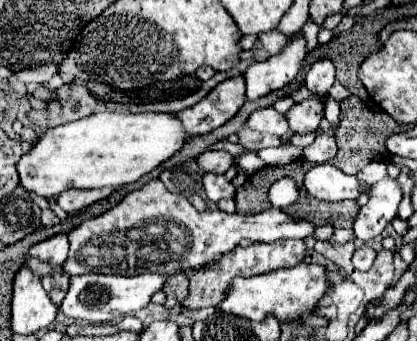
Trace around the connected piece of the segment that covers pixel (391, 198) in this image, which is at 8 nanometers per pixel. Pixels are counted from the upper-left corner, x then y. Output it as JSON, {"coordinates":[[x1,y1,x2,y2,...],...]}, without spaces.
{"coordinates":[[385,177,371,189,369,203,361,207,353,223,353,233,359,241,369,241,381,235,381,231,397,215,397,205,401,201,401,187,397,179]]}

